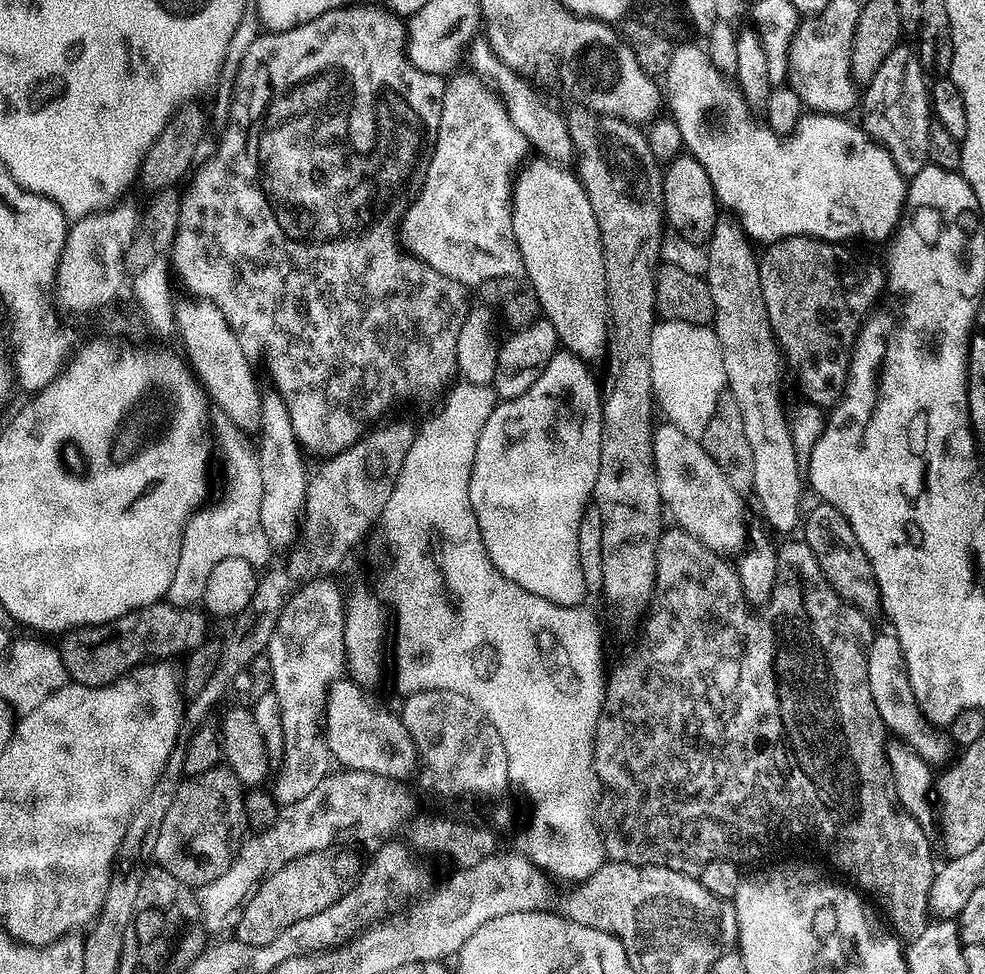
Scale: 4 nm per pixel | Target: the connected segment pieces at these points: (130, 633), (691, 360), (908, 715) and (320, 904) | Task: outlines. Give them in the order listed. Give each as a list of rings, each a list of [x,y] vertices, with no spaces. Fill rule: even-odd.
[[[161,602],[128,612],[117,620],[111,620],[108,624],[80,626],[75,630],[65,631],[62,636],[64,641],[58,644],[60,657],[64,659],[64,671],[73,684],[81,684],[87,688],[101,688],[112,684],[121,676],[127,676],[133,668],[149,658],[172,658],[168,656],[174,656],[178,652],[187,654],[206,640],[204,631],[207,630],[208,624],[204,621],[205,613],[196,611],[200,610],[195,607],[175,608],[172,604]]]
[[[666,320],[655,325],[648,347],[650,362],[650,378],[652,379],[652,395],[655,403],[665,412],[667,423],[677,427],[682,434],[694,440],[700,440],[706,430],[706,422],[710,422],[710,414],[714,414],[714,406],[718,398],[726,390],[722,354],[718,338],[713,329],[699,324],[687,324],[681,320]]]
[[[891,631],[884,632],[881,636],[880,633],[873,635],[872,645],[868,647],[868,673],[870,674],[870,694],[874,694],[874,706],[878,706],[878,714],[882,714],[885,729],[897,741],[907,744],[928,764],[947,765],[950,760],[948,755],[954,751],[954,745],[947,731],[932,724],[920,709],[914,690],[910,686],[905,651],[905,645],[900,644]]]
[[[338,847],[318,849],[316,852],[296,857],[286,862],[282,870],[270,873],[261,881],[240,908],[234,921],[235,939],[250,946],[266,946],[266,942],[274,942],[274,938],[278,938],[282,930],[294,926],[294,922],[302,922],[305,915],[324,908],[329,901],[336,900],[356,872],[356,858],[360,855],[355,847]]]

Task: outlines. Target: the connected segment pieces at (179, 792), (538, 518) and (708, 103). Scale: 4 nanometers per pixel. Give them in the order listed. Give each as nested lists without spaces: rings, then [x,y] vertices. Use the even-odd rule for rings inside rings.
[[[227,766],[181,779],[158,833],[153,850],[155,863],[192,890],[214,882],[226,873],[245,843],[244,831],[250,822],[245,801],[246,788]]]
[[[557,350],[550,358],[546,370],[520,396],[513,396],[497,403],[496,409],[486,418],[486,426],[482,426],[482,434],[478,438],[478,450],[474,454],[474,466],[470,478],[470,506],[476,515],[478,530],[482,534],[482,542],[488,551],[492,564],[510,582],[514,582],[538,598],[562,606],[563,608],[579,608],[585,603],[584,596],[589,595],[586,582],[582,578],[582,562],[578,562],[578,522],[582,522],[582,514],[590,507],[594,482],[598,478],[598,458],[602,450],[602,426],[604,425],[604,406],[602,388],[596,385],[587,363],[567,350]]]
[[[677,43],[673,47],[670,66],[662,78],[662,88],[666,93],[666,108],[672,111],[669,112],[670,118],[678,126],[687,155],[694,156],[698,162],[702,162],[706,174],[710,174],[710,182],[716,191],[717,201],[720,201],[729,211],[739,217],[745,234],[752,242],[757,242],[757,240],[773,242],[794,235],[815,236],[820,240],[833,242],[847,242],[846,240],[850,239],[851,236],[861,236],[864,240],[885,239],[884,241],[887,241],[895,233],[904,211],[906,178],[896,168],[892,155],[877,141],[871,139],[863,127],[856,125],[855,128],[848,121],[848,118],[840,114],[804,114],[801,115],[799,123],[796,124],[794,138],[782,141],[781,137],[777,136],[771,128],[767,126],[756,128],[752,122],[752,119],[754,119],[753,113],[750,111],[747,102],[744,101],[743,96],[739,95],[737,89],[730,85],[727,77],[716,71],[711,64],[707,51],[701,45],[699,48],[696,44]]]

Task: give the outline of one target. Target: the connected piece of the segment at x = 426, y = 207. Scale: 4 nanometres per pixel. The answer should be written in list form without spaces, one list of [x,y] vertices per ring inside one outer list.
[[[453,75],[444,85],[438,138],[430,158],[432,172],[426,170],[428,188],[420,187],[424,196],[417,194],[420,204],[413,200],[416,208],[412,205],[408,208],[401,221],[400,233],[411,255],[425,260],[434,270],[446,274],[446,278],[475,286],[486,282],[486,278],[519,277],[524,271],[512,229],[512,191],[514,177],[525,163],[524,155],[530,152],[530,145],[518,126],[514,126],[500,96],[479,75],[460,75]]]

